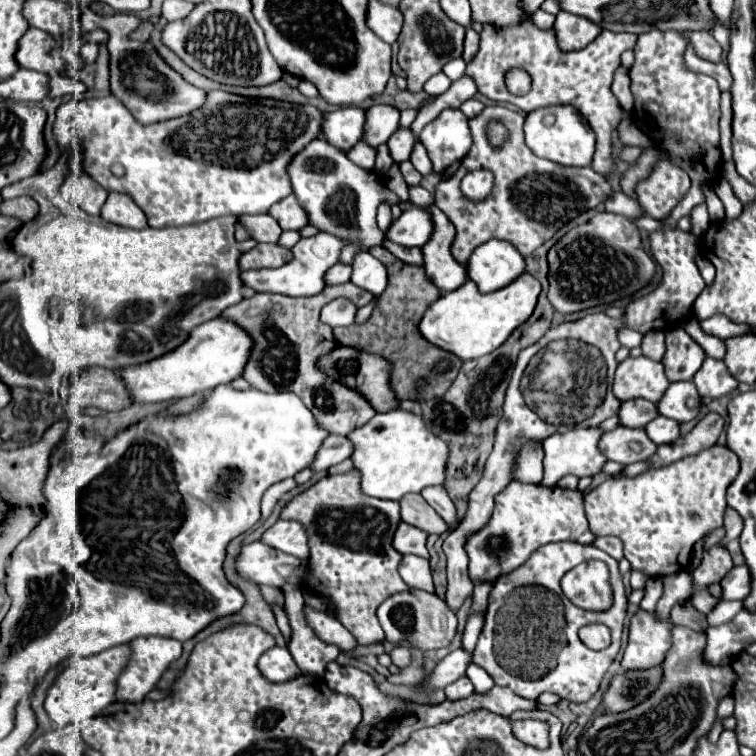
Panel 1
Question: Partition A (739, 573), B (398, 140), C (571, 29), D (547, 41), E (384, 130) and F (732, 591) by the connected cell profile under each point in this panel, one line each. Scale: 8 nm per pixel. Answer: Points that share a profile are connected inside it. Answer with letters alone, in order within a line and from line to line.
A F
B
C
D
E

